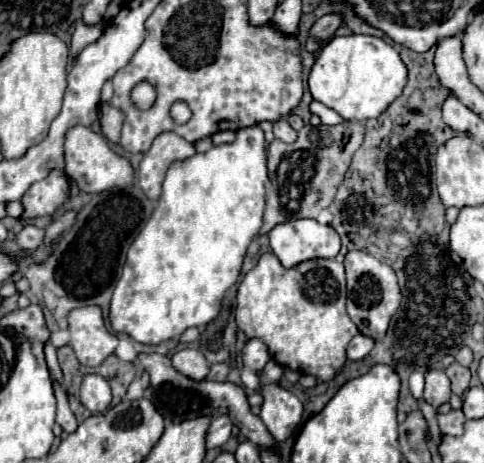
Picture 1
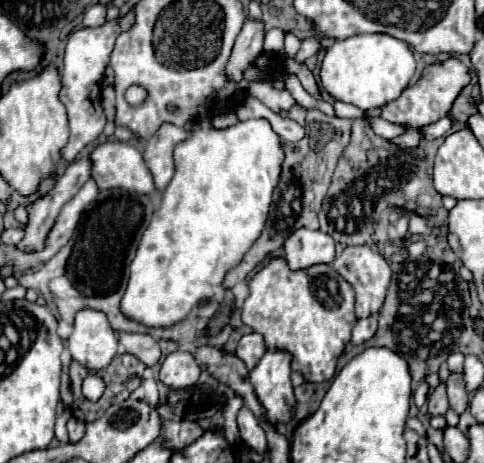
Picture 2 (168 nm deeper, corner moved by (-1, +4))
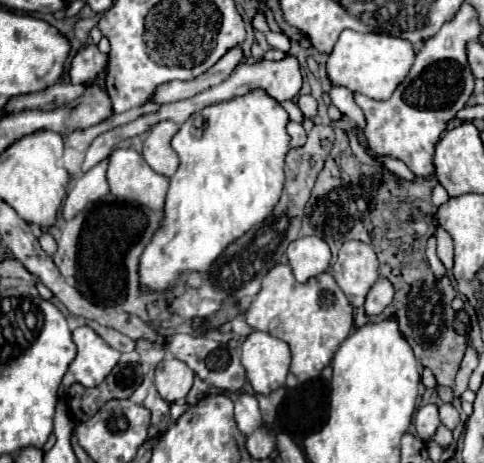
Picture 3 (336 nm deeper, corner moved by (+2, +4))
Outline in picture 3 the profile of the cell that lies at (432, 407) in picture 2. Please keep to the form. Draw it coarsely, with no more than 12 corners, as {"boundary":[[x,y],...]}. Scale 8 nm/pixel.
{"boundary":[[435,403],[419,407],[417,435],[427,441],[439,427]]}

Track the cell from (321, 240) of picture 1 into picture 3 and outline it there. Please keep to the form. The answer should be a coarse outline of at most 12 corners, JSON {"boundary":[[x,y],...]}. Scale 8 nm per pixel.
{"boundary":[[315,235],[289,243],[295,279],[305,283],[327,271],[329,245]]}

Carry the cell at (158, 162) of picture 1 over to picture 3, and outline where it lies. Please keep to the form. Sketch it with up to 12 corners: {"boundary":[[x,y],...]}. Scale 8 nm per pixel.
{"boundary":[[159,121],[143,143],[143,159],[155,173],[171,177],[179,157],[171,139],[179,125]]}

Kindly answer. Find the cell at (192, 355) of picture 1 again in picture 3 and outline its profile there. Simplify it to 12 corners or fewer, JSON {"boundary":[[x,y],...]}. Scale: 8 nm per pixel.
{"boundary":[[167,357],[157,365],[161,397],[187,397],[195,373],[183,361]]}

